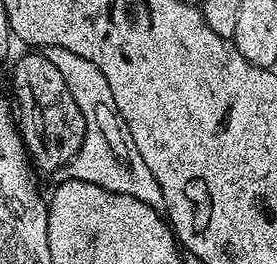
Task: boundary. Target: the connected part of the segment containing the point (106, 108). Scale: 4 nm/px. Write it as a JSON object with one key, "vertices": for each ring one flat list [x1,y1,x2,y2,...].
{"vertices":[[49,46,45,50,48,60,60,71,64,83,68,83,68,91,72,91,72,99,76,99,76,107,80,107,80,115,84,115,84,143,80,151,60,171,65,180,84,180,97,187,106,188,110,192,132,196,142,201,161,202,162,192,156,183,156,175,148,171,148,163,136,151,136,143,132,143,132,135,128,131,128,123,120,115,120,107,116,107,116,99,112,99,112,91,108,88,108,79,96,67,96,63,88,63,88,59,80,59,80,55,72,55,72,51,64,51,64,47]]}

